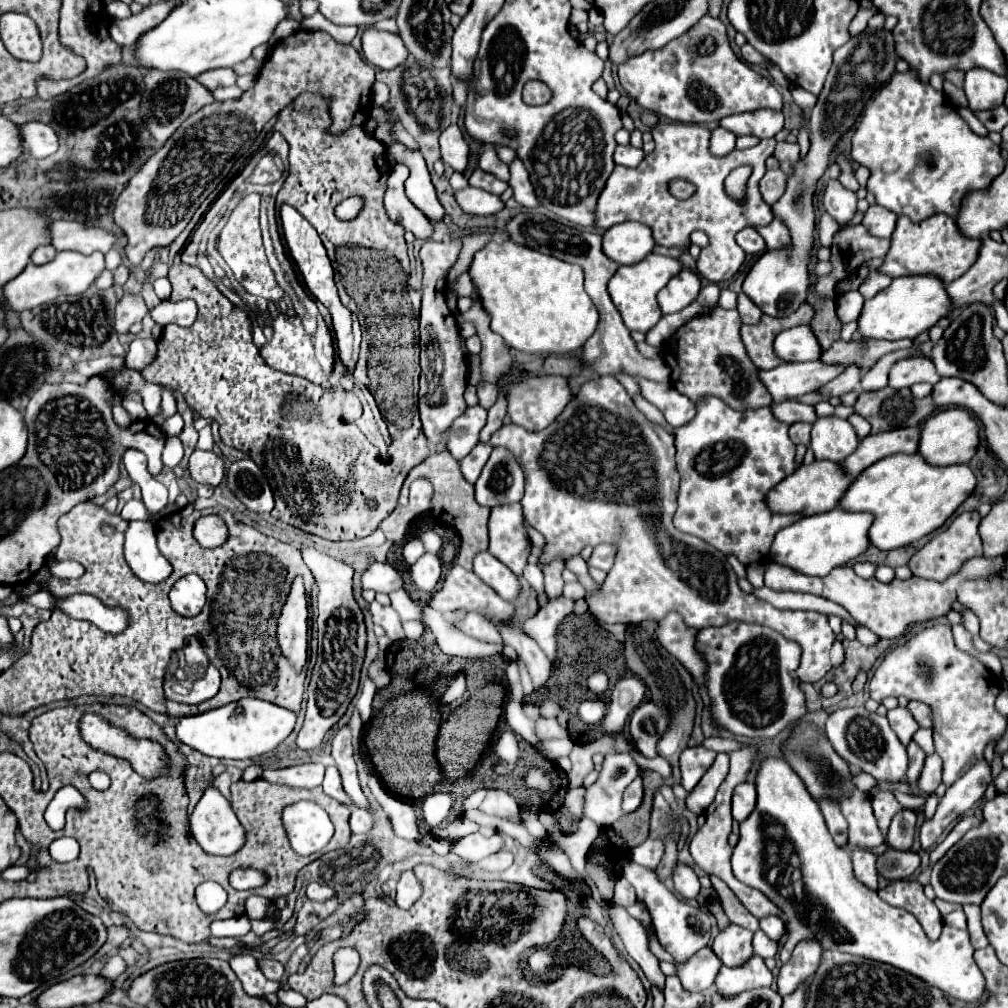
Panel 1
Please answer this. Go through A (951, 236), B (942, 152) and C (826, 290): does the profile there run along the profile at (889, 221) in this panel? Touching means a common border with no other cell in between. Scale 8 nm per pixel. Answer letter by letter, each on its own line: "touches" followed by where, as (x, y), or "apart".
A: touches (894, 228)
B: touches (887, 209)
C: touches (872, 234)

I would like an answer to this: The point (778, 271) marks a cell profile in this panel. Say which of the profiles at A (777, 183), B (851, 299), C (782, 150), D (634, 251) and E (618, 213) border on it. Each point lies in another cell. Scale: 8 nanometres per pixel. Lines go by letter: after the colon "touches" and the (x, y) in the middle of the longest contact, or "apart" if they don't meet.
A: touches (782, 192)
B: apart
C: touches (791, 166)
D: apart
E: touches (771, 211)

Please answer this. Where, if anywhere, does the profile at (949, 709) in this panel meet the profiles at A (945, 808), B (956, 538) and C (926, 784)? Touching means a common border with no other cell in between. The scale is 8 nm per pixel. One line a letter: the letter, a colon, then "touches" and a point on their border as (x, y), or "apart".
A: touches (965, 771)
B: apart
C: touches (942, 764)

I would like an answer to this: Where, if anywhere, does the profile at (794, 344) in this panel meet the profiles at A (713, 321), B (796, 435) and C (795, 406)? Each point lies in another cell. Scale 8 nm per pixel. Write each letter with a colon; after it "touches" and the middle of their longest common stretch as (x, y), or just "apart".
A: apart
B: apart
C: apart

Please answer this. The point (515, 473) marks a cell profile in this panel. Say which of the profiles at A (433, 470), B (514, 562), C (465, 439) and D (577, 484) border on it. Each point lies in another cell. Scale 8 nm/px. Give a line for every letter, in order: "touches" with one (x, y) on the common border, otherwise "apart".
A: touches (476, 500)
B: touches (504, 504)
C: apart
D: touches (518, 463)

